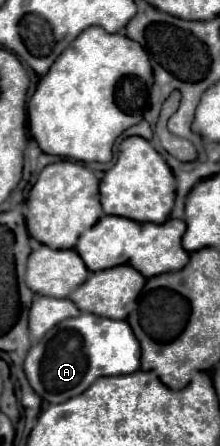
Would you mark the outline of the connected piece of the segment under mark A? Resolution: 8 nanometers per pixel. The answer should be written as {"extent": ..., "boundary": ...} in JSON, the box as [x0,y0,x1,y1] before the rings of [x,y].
{"extent":[25,314,139,404],"boundary":[[[95,314],[67,318],[51,328],[25,358],[25,376],[47,404],[61,404],[83,394],[101,376],[131,374],[139,368],[139,342],[125,320],[111,320]]]}

